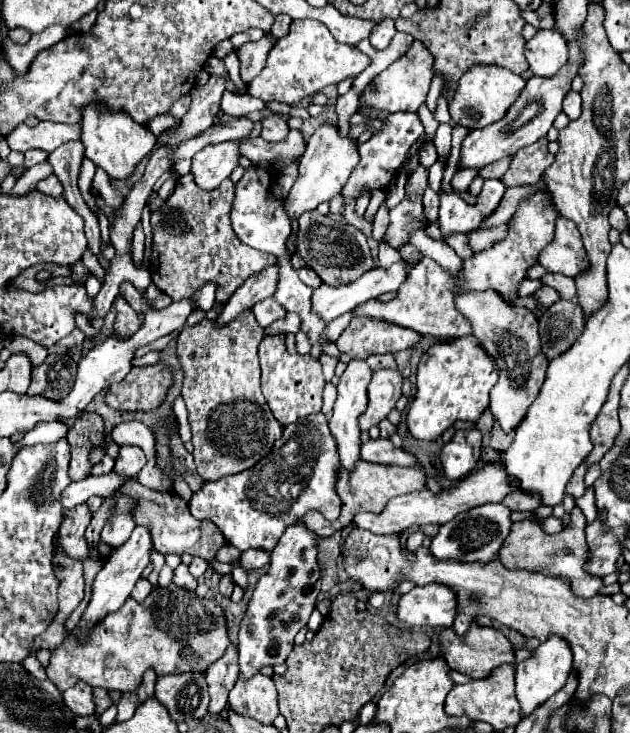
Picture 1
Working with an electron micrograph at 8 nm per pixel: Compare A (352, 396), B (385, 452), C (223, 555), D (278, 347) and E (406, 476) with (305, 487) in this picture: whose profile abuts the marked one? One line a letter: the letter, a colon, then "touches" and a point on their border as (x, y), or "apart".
A: touches (336, 442)
B: apart
C: touches (234, 546)
D: touches (302, 417)
E: touches (338, 498)

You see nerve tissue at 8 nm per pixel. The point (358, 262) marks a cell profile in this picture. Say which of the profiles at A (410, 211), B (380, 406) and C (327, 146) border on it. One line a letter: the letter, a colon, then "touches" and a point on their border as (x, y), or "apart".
A: apart
B: apart
C: touches (307, 211)

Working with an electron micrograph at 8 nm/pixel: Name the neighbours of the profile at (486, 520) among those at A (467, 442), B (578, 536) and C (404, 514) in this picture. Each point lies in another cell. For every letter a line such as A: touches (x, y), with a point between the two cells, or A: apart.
A: apart
B: touches (504, 541)
C: touches (470, 509)

